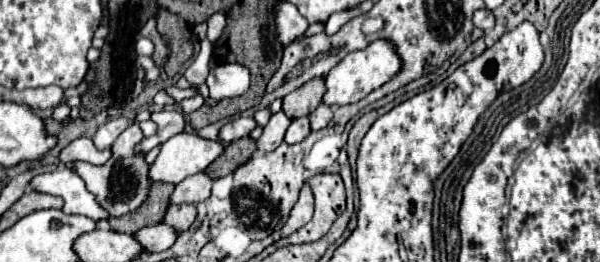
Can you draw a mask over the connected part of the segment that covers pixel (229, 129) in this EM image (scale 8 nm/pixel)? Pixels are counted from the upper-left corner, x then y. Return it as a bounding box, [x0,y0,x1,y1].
[219,118,255,146]

